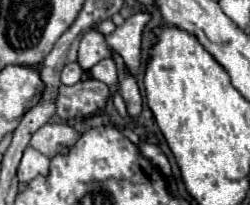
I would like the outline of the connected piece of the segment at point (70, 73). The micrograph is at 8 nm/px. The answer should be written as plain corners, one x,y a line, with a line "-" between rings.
68,63
68,65
62,69
60,81
62,81
62,85
74,85
74,83
78,83
78,81
80,81
82,73
84,73
84,71
80,69
80,65
78,65
78,63

